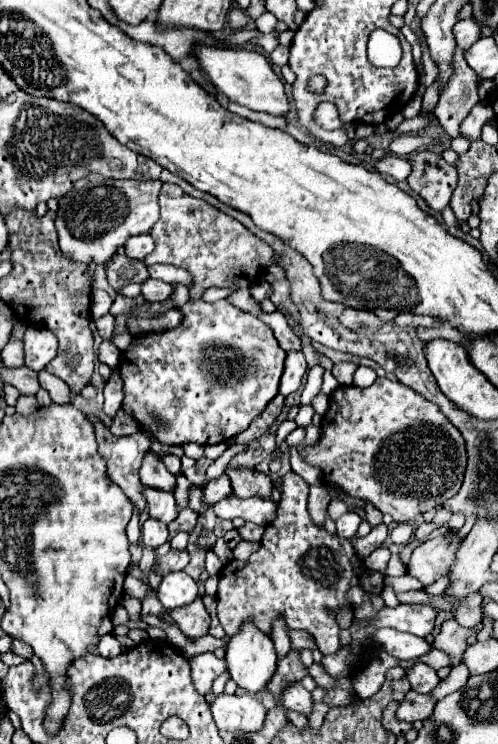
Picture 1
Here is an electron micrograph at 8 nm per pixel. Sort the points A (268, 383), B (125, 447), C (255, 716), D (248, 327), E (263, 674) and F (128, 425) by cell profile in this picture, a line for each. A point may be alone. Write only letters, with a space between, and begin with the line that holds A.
A D
B
C
E
F

